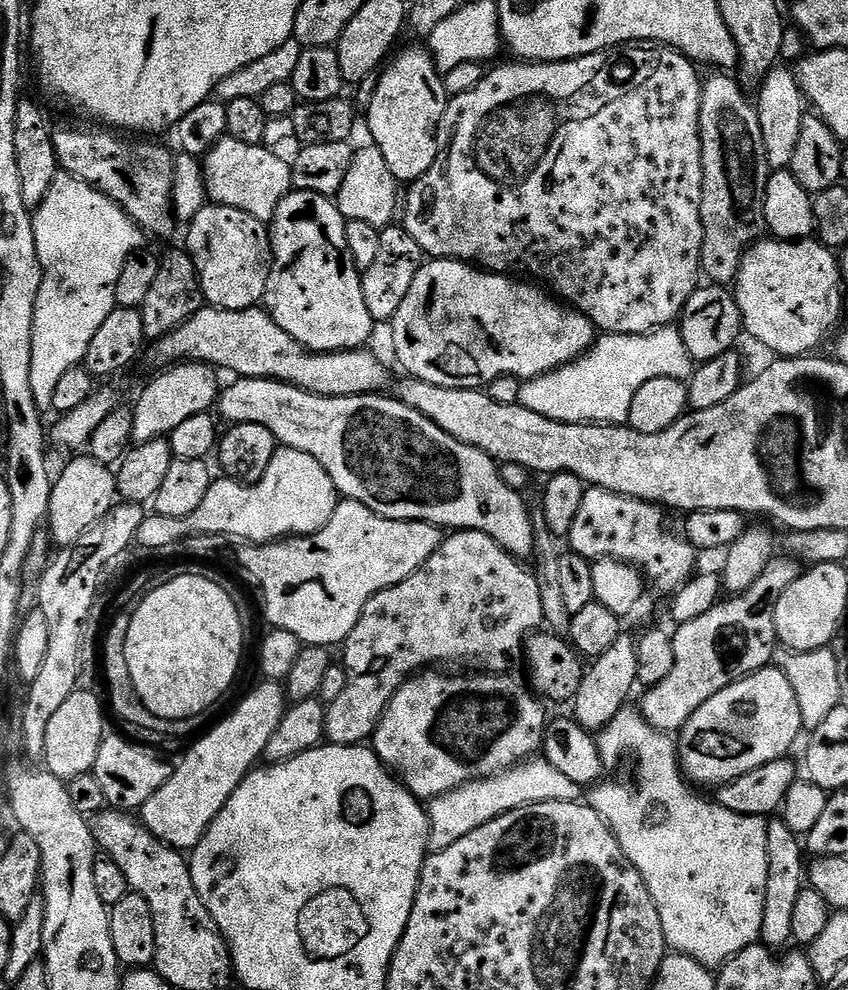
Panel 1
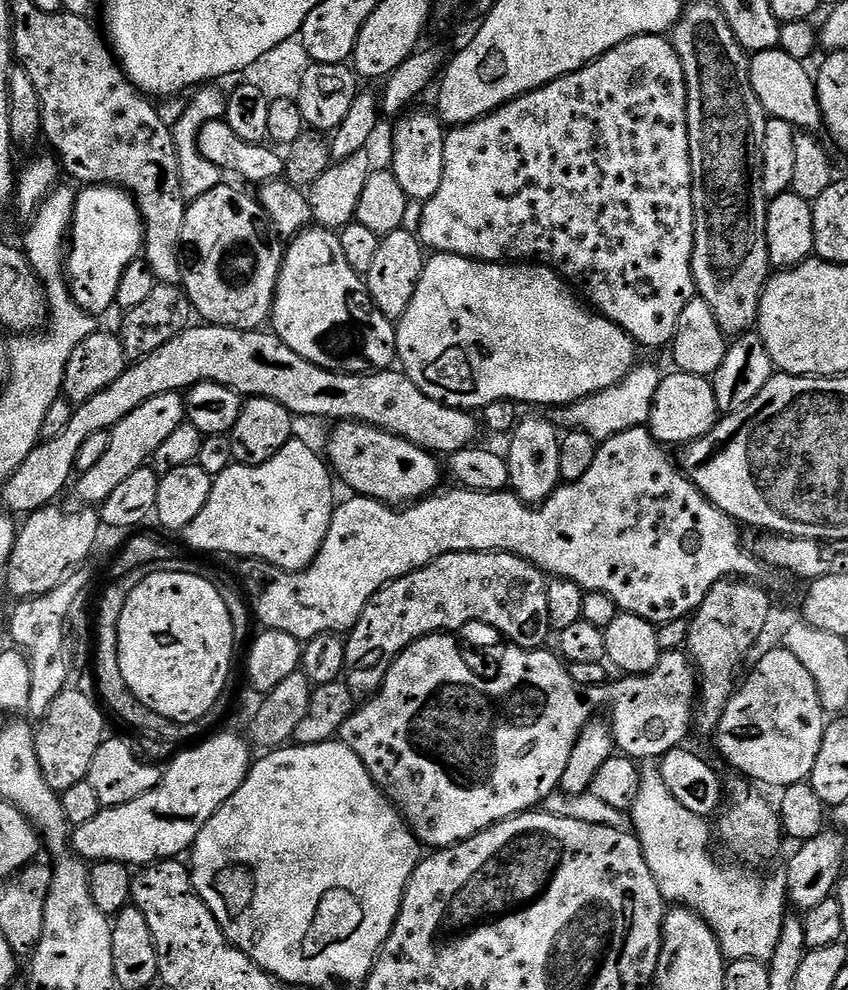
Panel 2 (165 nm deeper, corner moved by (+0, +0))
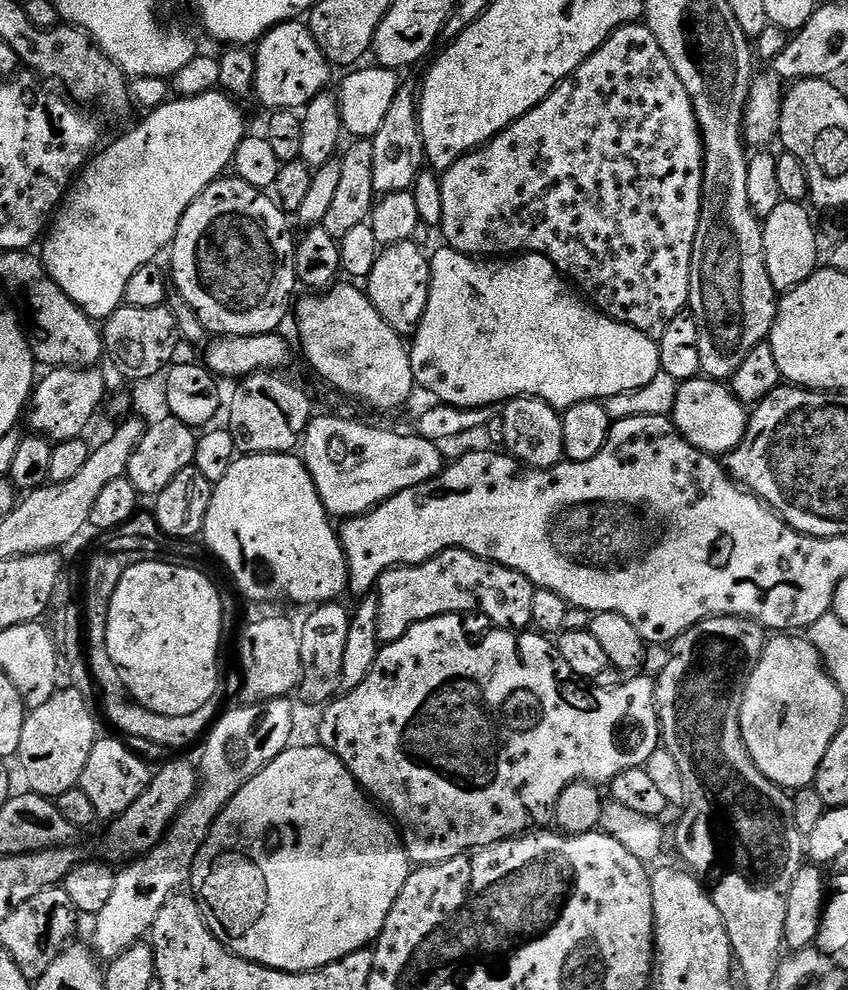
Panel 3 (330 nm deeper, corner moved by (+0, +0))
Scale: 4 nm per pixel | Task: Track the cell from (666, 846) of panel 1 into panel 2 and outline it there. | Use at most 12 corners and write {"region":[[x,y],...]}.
{"region":[[640,772],[630,824],[669,905],[767,962],[785,901],[712,857],[709,821]]}

